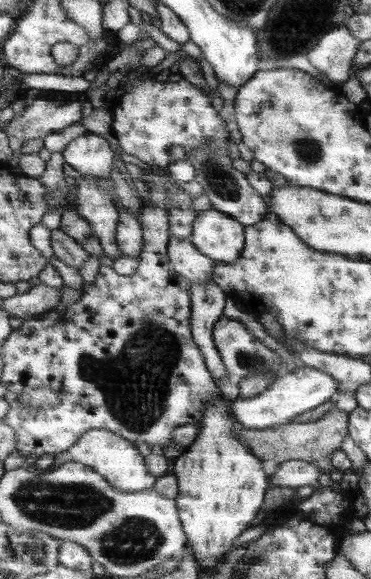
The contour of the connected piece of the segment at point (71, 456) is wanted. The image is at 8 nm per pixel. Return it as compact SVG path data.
M106 429L88 431L68 451L55 457L54 466L62 466L69 462L76 462L94 468L116 489L124 492L137 493L145 490L152 490L158 478L148 471L147 461L142 453L128 439Z

